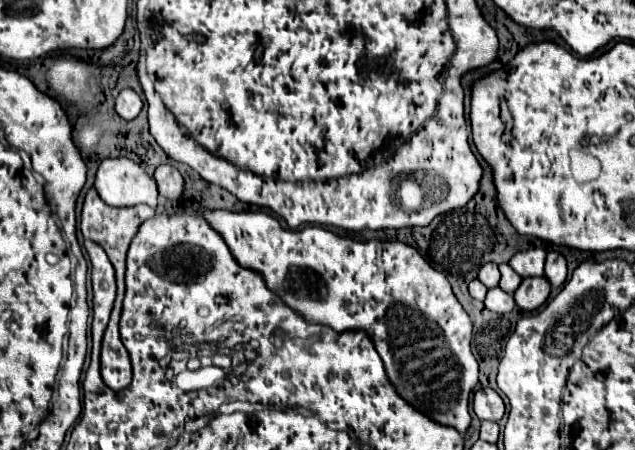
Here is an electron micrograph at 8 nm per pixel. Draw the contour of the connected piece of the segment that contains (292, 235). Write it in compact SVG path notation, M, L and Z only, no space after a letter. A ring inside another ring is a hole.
M188 208L188 212L202 216L226 240L226 246L238 264L258 272L266 280L266 286L276 292L288 308L302 314L308 324L322 324L338 334L346 330L366 332L384 360L390 384L406 402L442 426L452 426L460 434L468 430L468 394L478 382L478 362L470 348L472 320L456 300L450 282L436 272L418 250L403 242L356 242L322 226L284 230L280 222L266 212L228 212L208 208Z

